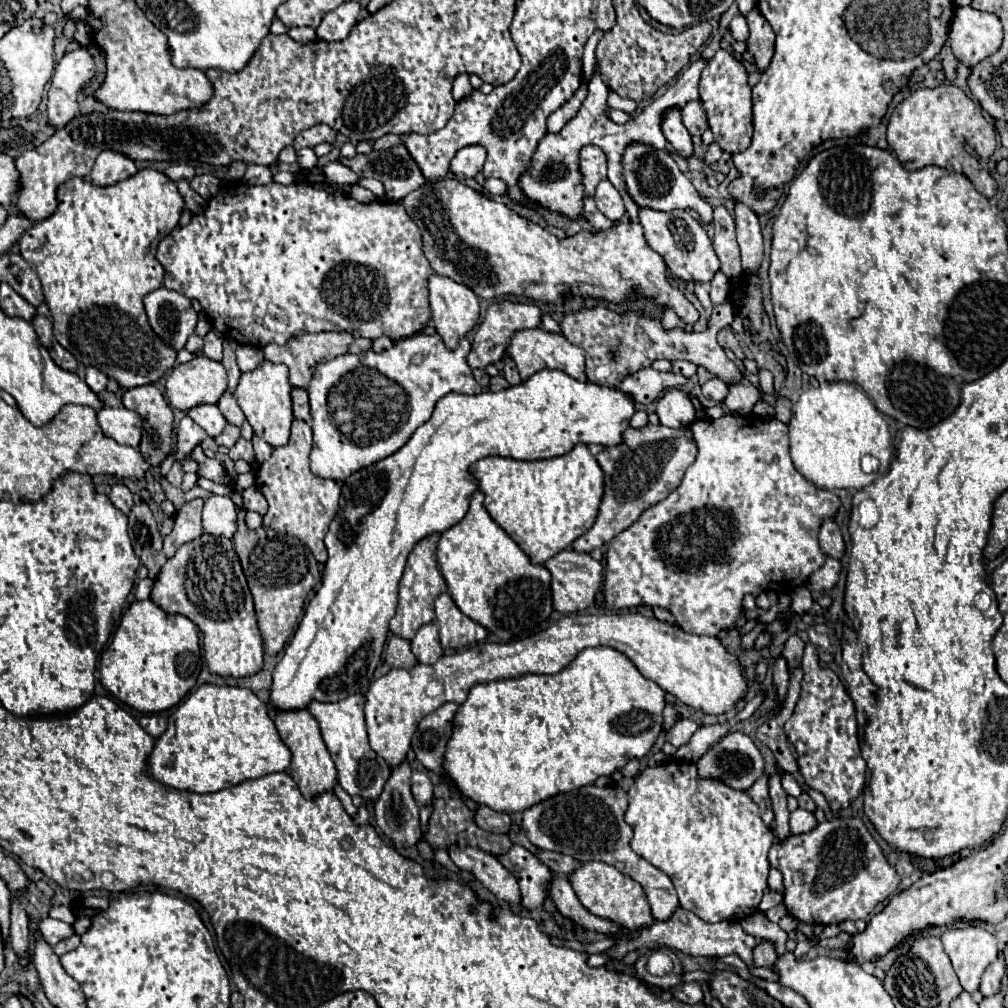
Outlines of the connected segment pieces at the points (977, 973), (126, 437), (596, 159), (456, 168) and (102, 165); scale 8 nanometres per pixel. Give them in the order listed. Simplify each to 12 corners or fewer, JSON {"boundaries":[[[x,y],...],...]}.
{"boundaries":[[[979,924],[949,928],[941,942],[963,990],[975,992],[999,954]],[[127,408],[97,412],[101,430],[139,446],[143,418]],[[593,144],[581,148],[579,172],[585,198],[607,178],[607,158]],[[465,146],[451,160],[459,180],[475,178],[485,164],[483,146]],[[103,150],[95,160],[91,182],[109,186],[137,174],[121,152]]]}

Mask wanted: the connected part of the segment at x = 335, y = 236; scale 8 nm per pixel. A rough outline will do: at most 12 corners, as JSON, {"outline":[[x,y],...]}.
{"outline":[[223,188],[157,246],[239,344],[429,312],[401,202]]}

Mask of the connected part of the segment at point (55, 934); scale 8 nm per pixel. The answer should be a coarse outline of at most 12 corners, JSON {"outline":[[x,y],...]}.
{"outline":[[43,918],[39,934],[55,946],[73,934],[73,926]]}

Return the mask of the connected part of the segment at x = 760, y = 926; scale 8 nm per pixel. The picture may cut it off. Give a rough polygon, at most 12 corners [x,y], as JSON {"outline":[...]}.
{"outline":[[755,912],[741,922],[743,930],[757,938],[773,940],[777,954],[785,952],[787,932]]}

